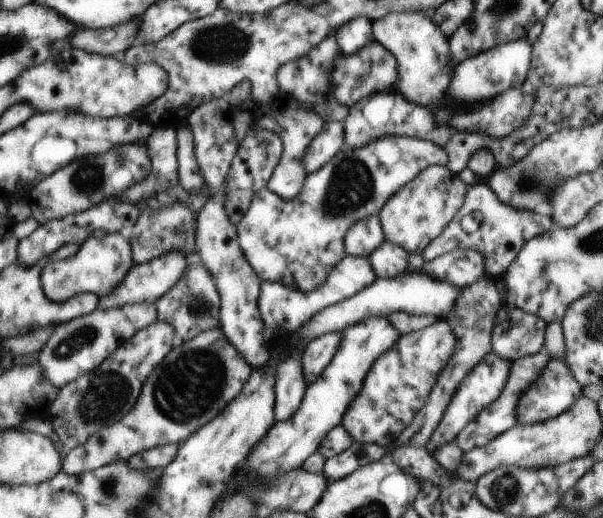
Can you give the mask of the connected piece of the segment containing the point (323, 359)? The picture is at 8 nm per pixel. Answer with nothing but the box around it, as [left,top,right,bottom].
[302,332,341,386]

